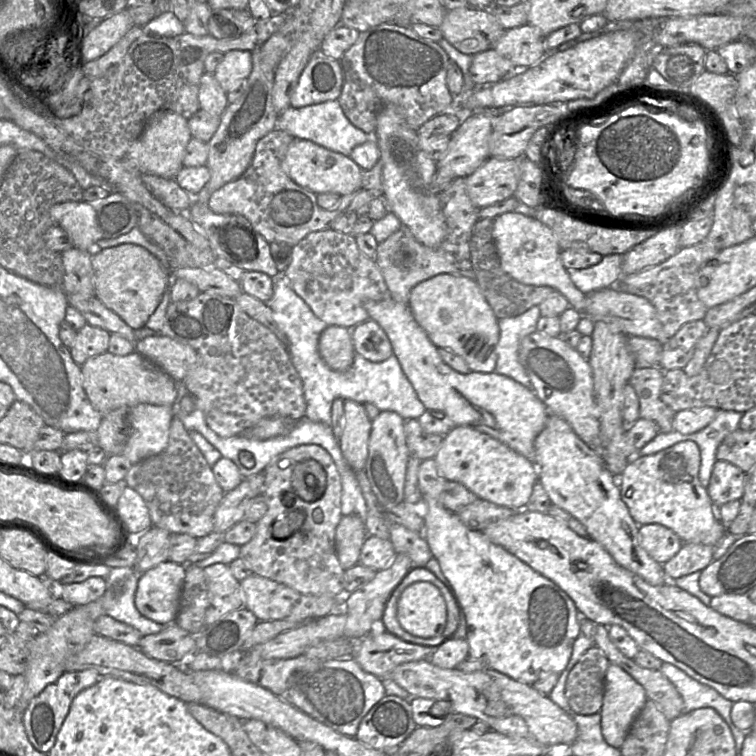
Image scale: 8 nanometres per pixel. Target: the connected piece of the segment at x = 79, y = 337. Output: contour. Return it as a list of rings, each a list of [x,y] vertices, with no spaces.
[[[86,324],[77,331],[70,348],[73,360],[82,366],[89,358],[108,352],[110,335],[102,328]]]

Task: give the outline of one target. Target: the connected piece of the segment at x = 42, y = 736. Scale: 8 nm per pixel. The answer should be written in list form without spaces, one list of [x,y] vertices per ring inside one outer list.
[[[92,668],[66,671],[29,702],[26,709],[22,712],[22,721],[28,739],[35,749],[43,753],[48,753],[51,750],[75,696],[80,691],[97,683],[102,677],[105,676],[101,676],[97,670]]]

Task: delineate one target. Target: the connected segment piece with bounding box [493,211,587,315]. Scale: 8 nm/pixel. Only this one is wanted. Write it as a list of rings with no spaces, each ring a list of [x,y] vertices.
[[[507,212],[494,219],[493,240],[502,269],[525,285],[549,286],[564,295],[570,306],[584,314],[587,297],[570,279],[561,260],[561,248],[552,230],[536,219],[519,212]]]

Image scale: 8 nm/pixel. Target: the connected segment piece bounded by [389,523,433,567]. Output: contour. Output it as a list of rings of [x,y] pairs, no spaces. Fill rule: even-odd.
[[[397,523],[390,525],[389,532],[395,552],[406,554],[411,559],[413,567],[425,567],[433,557],[422,534],[413,532]]]

